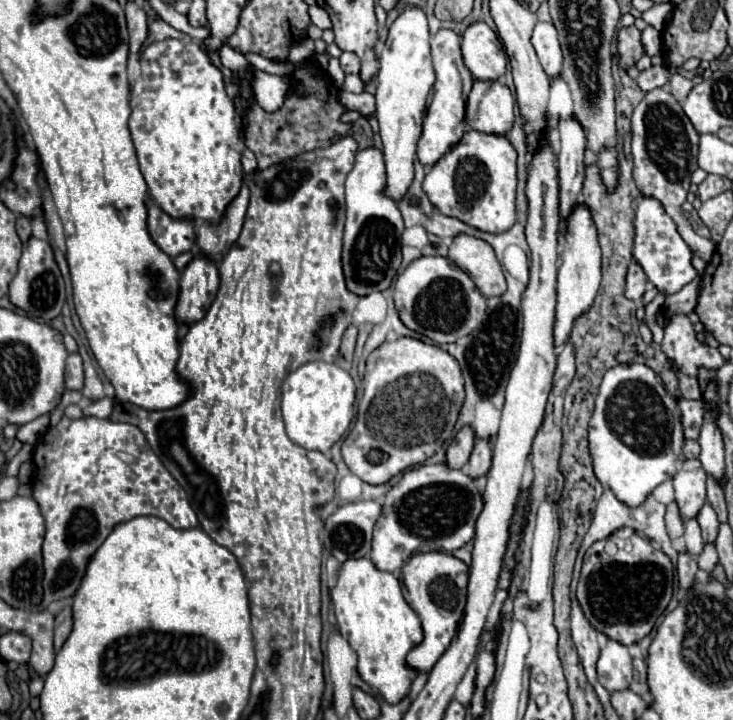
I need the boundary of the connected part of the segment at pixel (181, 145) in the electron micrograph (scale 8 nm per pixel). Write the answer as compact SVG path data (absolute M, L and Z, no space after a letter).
M177 38L153 42L141 54L141 76L133 84L130 106L133 112L129 117L129 130L137 148L141 174L145 176L153 200L169 216L217 222L225 212L225 206L237 196L243 178L239 152L243 140L239 136L237 112L227 96L221 70L209 60L199 44L183 44Z

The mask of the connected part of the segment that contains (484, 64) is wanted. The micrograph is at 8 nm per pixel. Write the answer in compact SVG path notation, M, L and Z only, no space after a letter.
M483 22L471 24L461 40L463 60L475 80L493 82L505 74L505 52L497 34Z

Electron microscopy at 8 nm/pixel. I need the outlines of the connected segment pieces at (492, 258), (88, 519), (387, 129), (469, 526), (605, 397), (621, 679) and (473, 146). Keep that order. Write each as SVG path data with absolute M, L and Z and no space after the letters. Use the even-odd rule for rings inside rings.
M457 236L449 248L449 258L471 276L475 286L485 298L501 296L507 290L507 282L493 248L473 236Z
M63 416L57 426L49 428L37 440L33 462L37 466L33 498L37 500L41 514L47 522L47 532L43 540L45 576L43 576L43 600L39 604L41 608L49 606L55 600L75 596L85 576L85 568L89 560L93 558L97 548L105 542L105 538L113 532L117 524L133 520L137 516L157 516L179 530L199 526L197 514L193 512L185 490L169 474L169 470L163 466L159 456L151 450L149 442L145 440L145 434L133 424L113 422L109 418L93 418L93 416L77 418L77 420ZM123 452L135 458L135 462L125 462L121 458Z
M407 4L405 10L389 28L387 42L379 54L379 72L377 72L377 120L379 134L383 140L383 158L387 166L387 194L393 200L399 200L401 194L411 186L413 180L413 162L415 148L421 136L421 122L427 110L427 96L435 82L435 70L431 64L429 52L429 22L427 14L419 6Z
M421 464L407 470L385 496L383 514L373 532L371 562L383 572L397 574L417 552L453 552L473 540L481 510L483 494L463 470L449 468L447 464Z
M621 364L605 372L589 422L589 450L597 480L627 506L641 506L663 482L671 480L683 458L683 428L677 400L645 364Z
M609 640L599 654L597 676L599 676L599 682L609 692L625 690L633 678L633 666L631 666L631 656L627 652L627 646L623 646L621 642Z
M469 130L463 140L451 148L425 176L423 190L445 216L453 216L481 232L499 234L509 230L515 216L517 190L517 152L505 136L481 134Z

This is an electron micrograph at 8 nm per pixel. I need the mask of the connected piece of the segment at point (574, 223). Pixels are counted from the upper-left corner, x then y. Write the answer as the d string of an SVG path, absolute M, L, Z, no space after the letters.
M577 206L569 216L569 230L565 238L559 240L559 274L557 274L557 306L555 306L555 324L553 324L553 344L563 346L573 330L573 324L579 316L587 314L601 282L601 248L597 242L597 230L593 226L591 214L587 208Z

